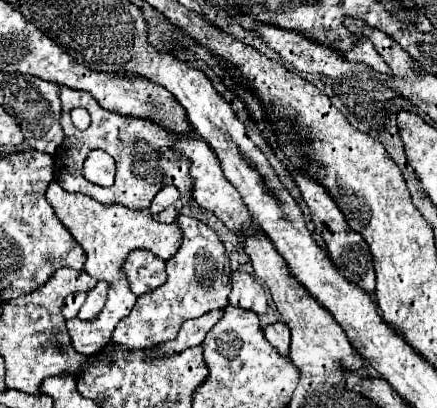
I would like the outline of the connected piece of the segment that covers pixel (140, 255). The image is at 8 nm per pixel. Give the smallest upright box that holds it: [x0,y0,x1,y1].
[125,250,167,294]

